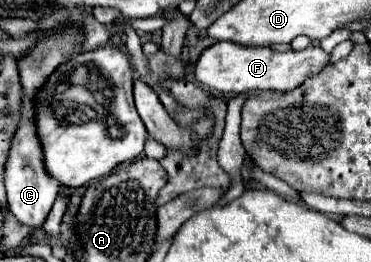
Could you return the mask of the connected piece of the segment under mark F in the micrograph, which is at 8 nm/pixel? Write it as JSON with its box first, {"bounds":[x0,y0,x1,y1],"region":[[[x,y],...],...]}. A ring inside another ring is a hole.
{"bounds":[195,43,329,93],"region":[[[215,43],[207,47],[197,63],[195,63],[195,79],[219,93],[243,93],[251,89],[271,89],[271,91],[291,91],[299,87],[307,75],[319,73],[325,63],[329,61],[329,55],[321,47],[307,47],[303,51],[277,51],[271,47],[239,47],[237,43]]]}

